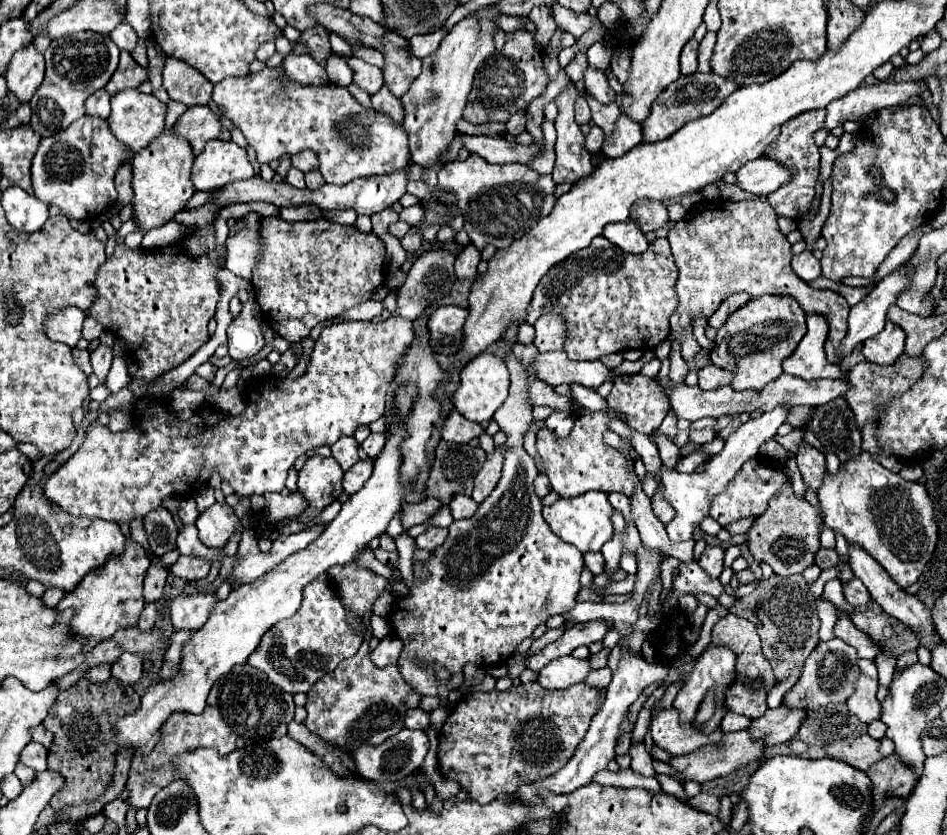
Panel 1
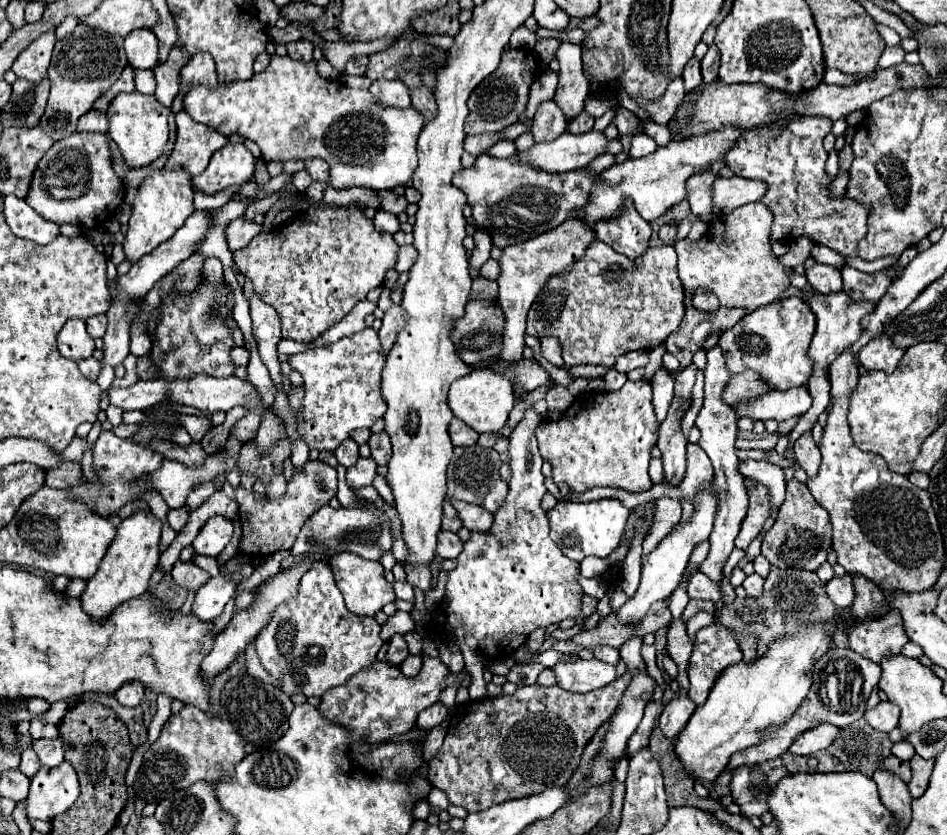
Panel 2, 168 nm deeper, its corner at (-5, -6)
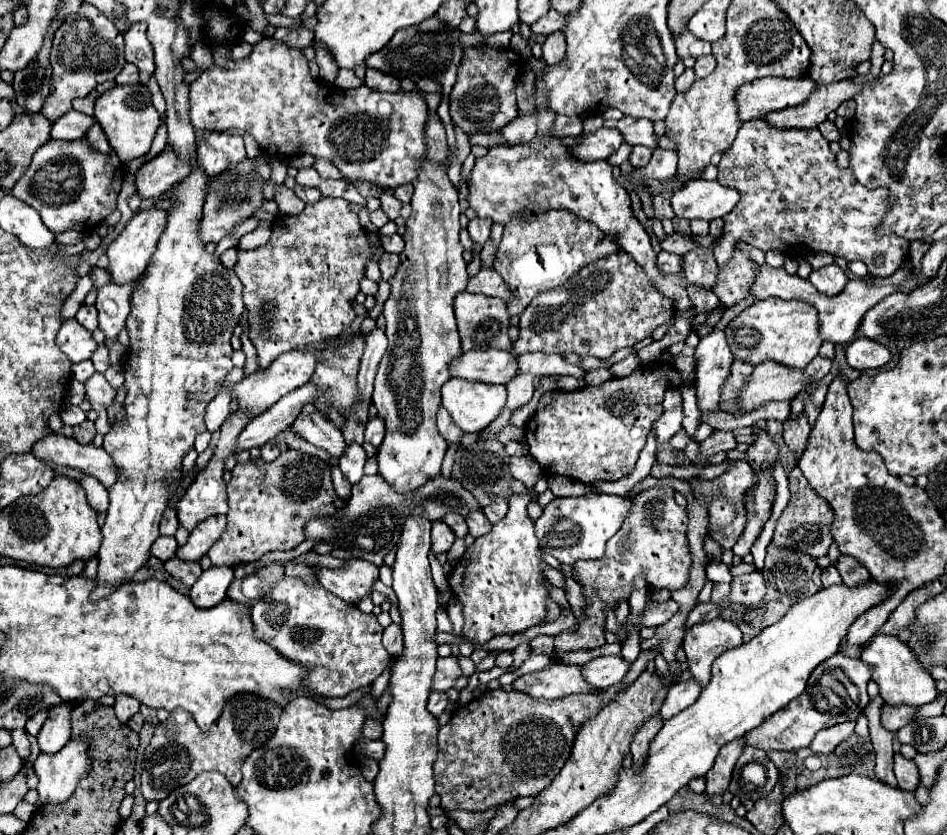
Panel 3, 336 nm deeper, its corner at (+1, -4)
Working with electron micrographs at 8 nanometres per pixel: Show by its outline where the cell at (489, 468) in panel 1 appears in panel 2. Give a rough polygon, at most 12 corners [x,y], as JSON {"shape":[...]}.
{"shape":[[496,480],[484,498],[484,508],[494,514],[502,506],[508,484]]}

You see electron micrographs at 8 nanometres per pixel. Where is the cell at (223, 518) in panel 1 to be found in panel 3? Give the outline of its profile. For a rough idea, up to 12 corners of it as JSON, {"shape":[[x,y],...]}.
{"shape":[[210,516],[178,546],[176,556],[200,560],[220,538],[226,516]]}

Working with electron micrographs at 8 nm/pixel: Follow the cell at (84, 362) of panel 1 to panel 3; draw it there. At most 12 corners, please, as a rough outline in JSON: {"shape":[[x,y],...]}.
{"shape":[[90,360],[72,364],[72,378],[86,382],[94,374]]}

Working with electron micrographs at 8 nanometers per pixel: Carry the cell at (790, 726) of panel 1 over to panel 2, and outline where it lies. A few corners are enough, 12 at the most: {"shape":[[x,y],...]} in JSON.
{"shape":[[818,724],[802,732],[788,752],[812,756],[836,738],[838,728]]}

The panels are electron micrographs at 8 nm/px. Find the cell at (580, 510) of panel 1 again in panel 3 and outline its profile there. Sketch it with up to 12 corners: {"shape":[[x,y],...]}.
{"shape":[[554,498],[534,522],[560,564],[596,560],[632,500]]}

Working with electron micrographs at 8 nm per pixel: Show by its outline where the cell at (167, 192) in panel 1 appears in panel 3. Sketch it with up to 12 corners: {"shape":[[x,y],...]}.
{"shape":[[166,212],[134,214],[106,250],[110,282],[144,274]]}

